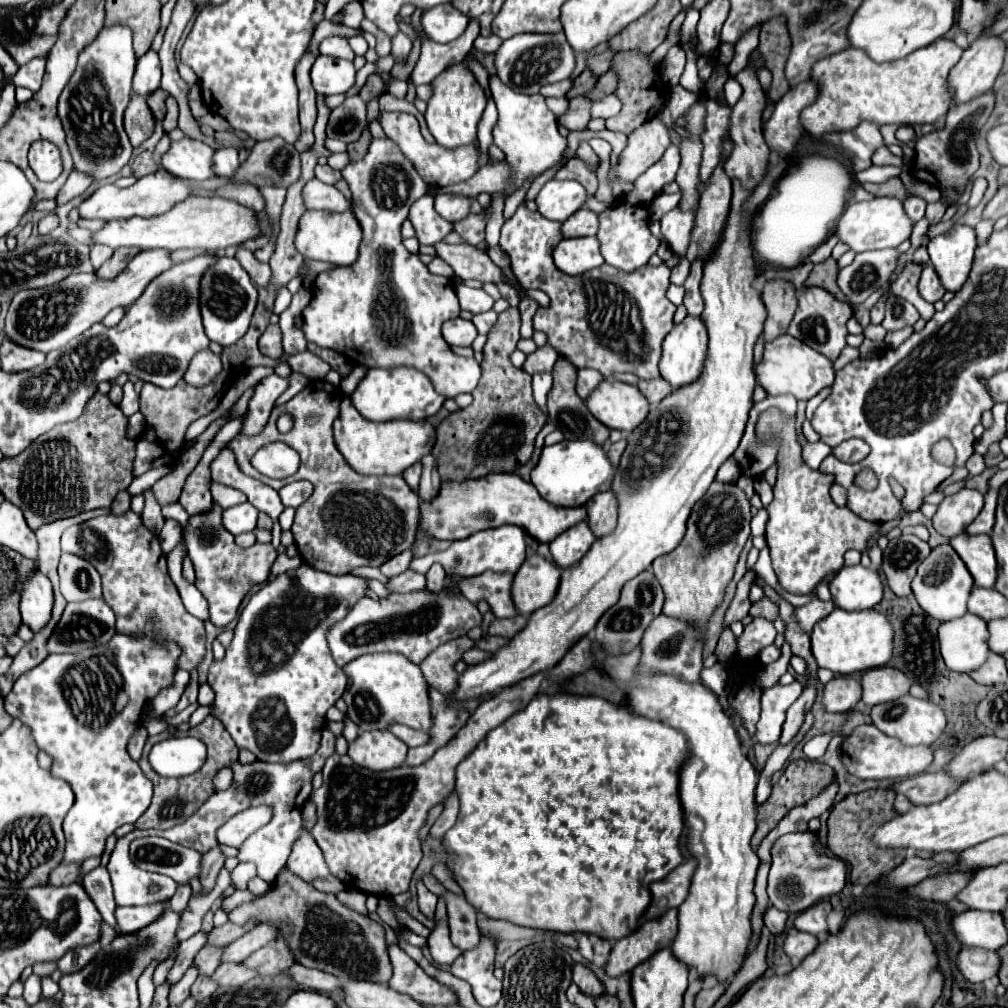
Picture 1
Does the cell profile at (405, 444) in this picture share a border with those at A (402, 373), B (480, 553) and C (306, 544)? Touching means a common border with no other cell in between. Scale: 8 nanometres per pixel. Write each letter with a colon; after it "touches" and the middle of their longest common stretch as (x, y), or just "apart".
A: touches (380, 421)
B: apart
C: touches (343, 456)

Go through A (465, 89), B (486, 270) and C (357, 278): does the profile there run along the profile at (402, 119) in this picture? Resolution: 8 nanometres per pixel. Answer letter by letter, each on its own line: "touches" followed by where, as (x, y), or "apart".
A: touches (453, 147)
B: apart
C: touches (409, 161)

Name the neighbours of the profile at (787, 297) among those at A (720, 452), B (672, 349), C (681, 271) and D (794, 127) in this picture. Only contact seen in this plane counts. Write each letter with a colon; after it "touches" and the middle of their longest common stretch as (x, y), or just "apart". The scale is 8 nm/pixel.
A: touches (765, 309)
B: apart
C: apart
D: apart

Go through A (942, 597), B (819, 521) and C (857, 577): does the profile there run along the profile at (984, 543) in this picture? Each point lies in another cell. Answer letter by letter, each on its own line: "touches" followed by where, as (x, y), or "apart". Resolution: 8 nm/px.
A: touches (963, 563)
B: apart
C: apart

